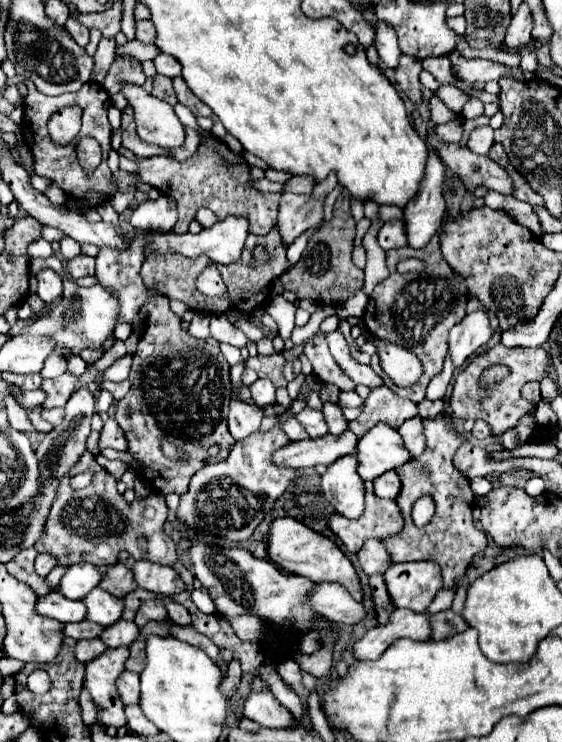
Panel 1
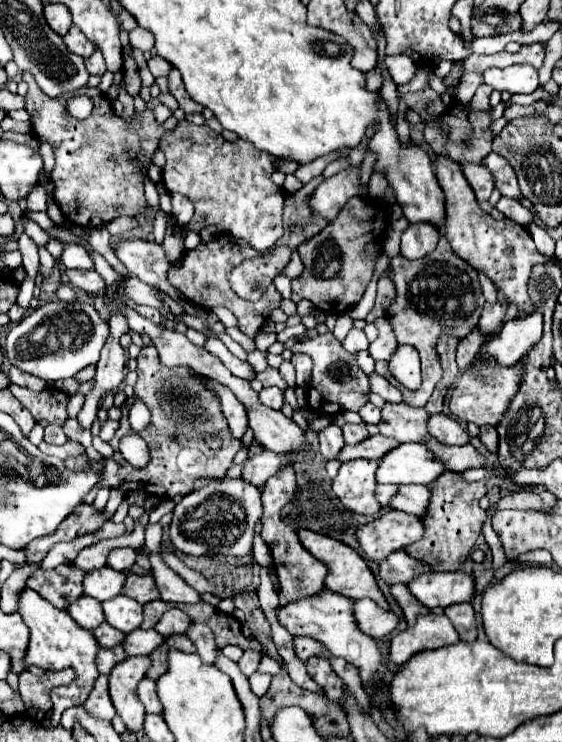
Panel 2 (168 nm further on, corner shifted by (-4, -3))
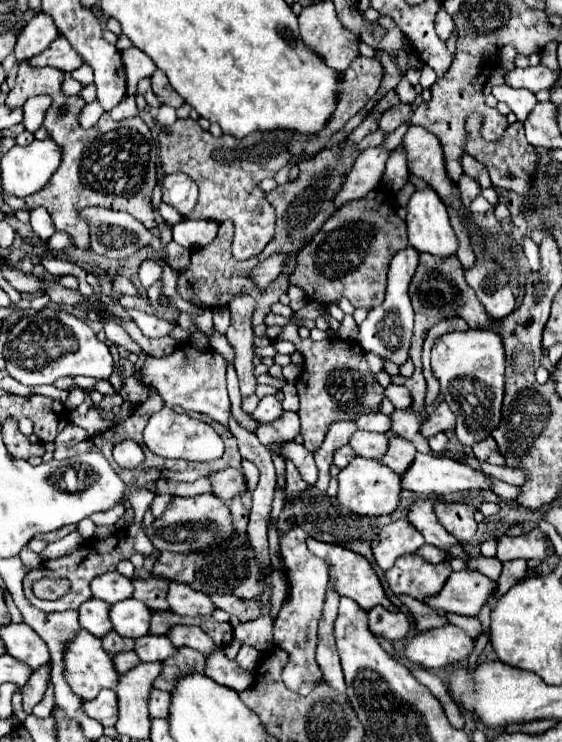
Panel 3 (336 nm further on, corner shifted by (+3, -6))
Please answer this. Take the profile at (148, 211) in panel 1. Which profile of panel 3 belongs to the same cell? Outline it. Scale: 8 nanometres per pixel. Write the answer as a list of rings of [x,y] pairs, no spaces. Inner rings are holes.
[[[169,174],[163,178],[163,202],[173,206],[183,218],[191,214],[197,202],[197,186],[187,174]]]

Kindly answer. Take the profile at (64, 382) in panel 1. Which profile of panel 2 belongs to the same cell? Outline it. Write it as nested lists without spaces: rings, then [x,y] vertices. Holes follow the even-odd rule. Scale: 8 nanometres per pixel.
[[[10,385],[12,395],[32,413],[32,417],[36,421],[46,421],[46,423],[54,423],[54,425],[64,425],[68,419],[68,395],[58,391],[58,389],[44,389],[42,393],[30,391],[30,389],[22,389],[16,385]]]

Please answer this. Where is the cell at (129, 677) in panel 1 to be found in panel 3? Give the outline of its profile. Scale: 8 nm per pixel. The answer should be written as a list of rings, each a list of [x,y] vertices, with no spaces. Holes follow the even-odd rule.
[[[153,688],[151,696],[149,696],[149,716],[151,718],[165,718],[167,716],[167,702],[169,702],[169,692]]]

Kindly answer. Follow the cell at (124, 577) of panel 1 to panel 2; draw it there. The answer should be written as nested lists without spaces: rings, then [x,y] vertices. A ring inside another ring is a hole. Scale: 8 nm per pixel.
[[[130,573],[122,593],[136,599],[138,603],[150,603],[154,599],[160,599],[156,583],[154,583],[154,579],[150,575],[134,575],[134,573]]]

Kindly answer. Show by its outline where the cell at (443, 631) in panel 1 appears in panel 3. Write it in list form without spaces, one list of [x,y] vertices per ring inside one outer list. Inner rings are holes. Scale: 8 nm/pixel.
[[[445,614],[447,622],[453,626],[459,626],[463,632],[467,632],[473,640],[481,634],[481,624],[473,616],[459,616],[459,614]]]

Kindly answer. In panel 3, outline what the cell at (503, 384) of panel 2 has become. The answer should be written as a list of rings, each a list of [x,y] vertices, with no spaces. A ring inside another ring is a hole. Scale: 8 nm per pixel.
[[[441,400],[435,406],[435,410],[431,412],[431,416],[427,418],[427,422],[423,426],[423,434],[427,434],[427,438],[429,438],[437,432],[449,432],[449,430],[451,432],[455,430],[455,414],[451,412],[449,404],[445,400]]]

